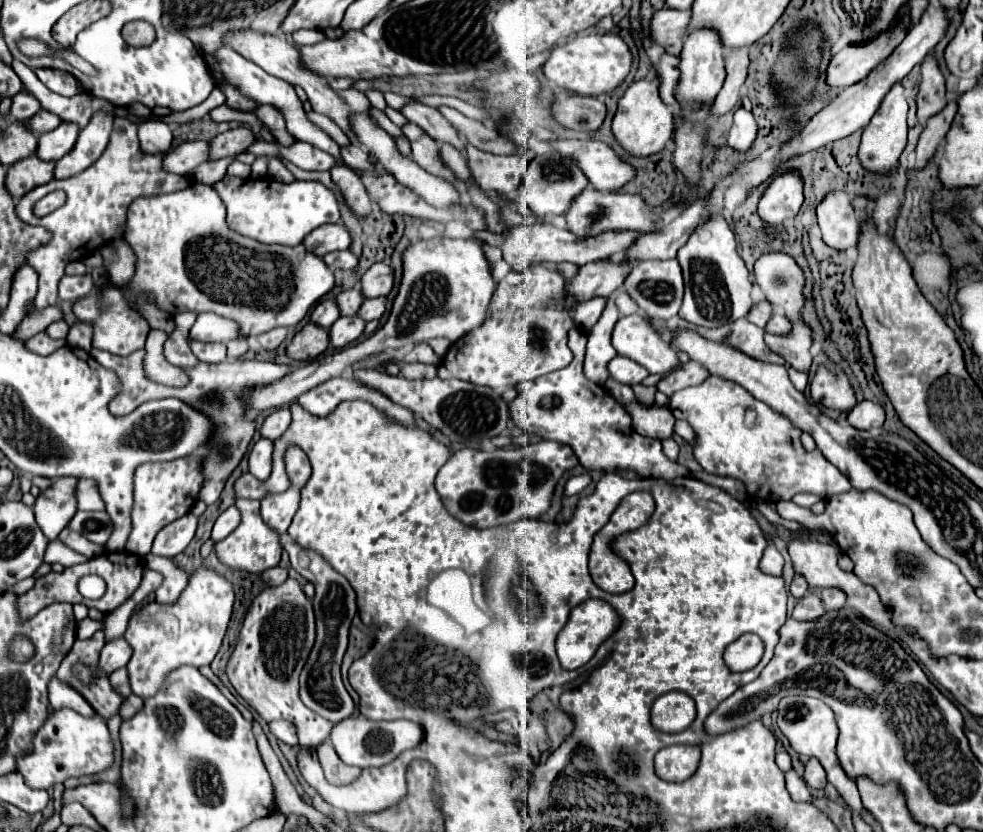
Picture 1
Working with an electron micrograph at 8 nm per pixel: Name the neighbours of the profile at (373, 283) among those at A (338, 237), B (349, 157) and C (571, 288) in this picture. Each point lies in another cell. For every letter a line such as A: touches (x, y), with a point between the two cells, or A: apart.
A: apart
B: apart
C: apart

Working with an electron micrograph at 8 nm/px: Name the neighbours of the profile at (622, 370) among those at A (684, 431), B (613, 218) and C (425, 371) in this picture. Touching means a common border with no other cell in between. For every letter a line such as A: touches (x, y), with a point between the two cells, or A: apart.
A: apart
B: apart
C: apart

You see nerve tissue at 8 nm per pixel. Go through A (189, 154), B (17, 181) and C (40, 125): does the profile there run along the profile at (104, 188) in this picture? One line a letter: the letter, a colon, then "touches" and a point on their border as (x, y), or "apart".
A: touches (168, 170)
B: touches (33, 188)
C: apart

